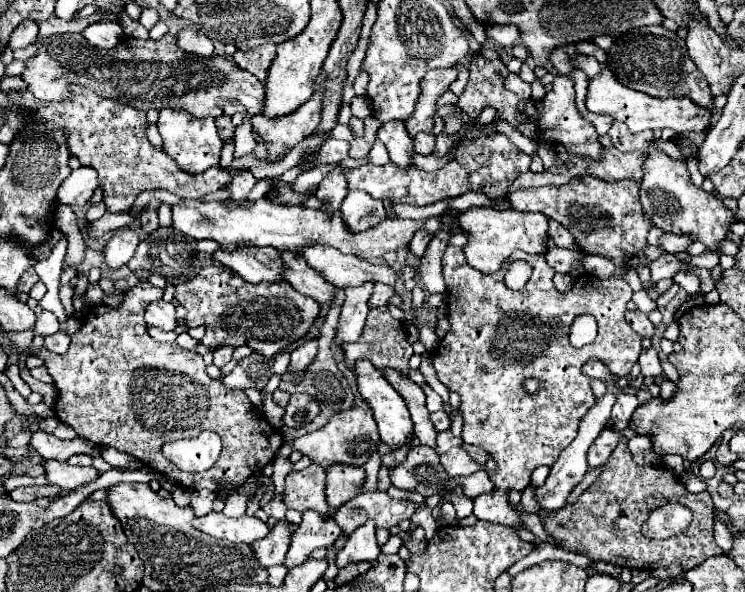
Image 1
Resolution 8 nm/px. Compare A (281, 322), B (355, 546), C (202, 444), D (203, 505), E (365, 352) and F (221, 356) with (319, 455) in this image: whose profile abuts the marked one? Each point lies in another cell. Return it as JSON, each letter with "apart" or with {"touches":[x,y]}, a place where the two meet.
{"A":"apart","B":"apart","C":"apart","D":"apart","E":"apart","F":"apart"}

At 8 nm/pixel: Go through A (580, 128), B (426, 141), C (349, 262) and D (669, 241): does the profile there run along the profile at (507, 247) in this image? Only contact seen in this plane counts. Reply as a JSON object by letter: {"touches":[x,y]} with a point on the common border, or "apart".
{"A":"apart","B":"apart","C":"apart","D":"apart"}

